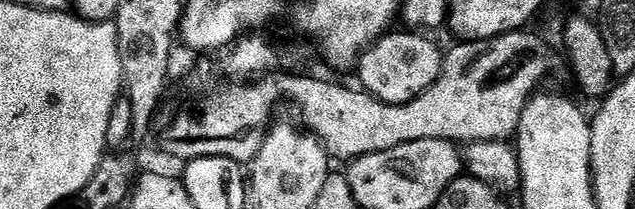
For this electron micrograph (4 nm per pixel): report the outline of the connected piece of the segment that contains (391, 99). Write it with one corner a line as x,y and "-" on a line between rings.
405,31
406,33
387,32
373,45
364,50
359,57
356,66
358,73
357,84
377,101
383,101
389,105
403,105
412,99
416,99
442,73
444,60
443,50
438,50
434,41
429,41
429,36
418,31

